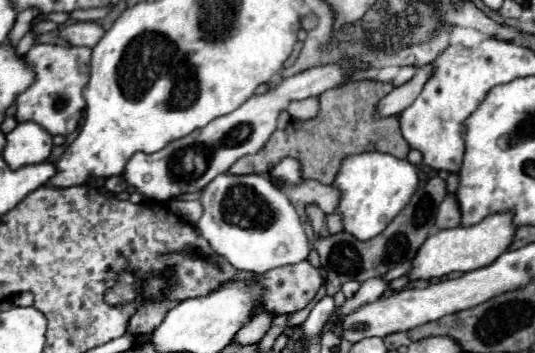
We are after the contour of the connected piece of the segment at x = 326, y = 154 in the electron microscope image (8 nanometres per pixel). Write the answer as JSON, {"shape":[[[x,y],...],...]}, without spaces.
{"shape":[[[360,80],[360,82],[348,82],[340,88],[328,90],[320,94],[320,110],[310,120],[290,120],[284,130],[274,130],[274,134],[268,138],[268,142],[262,146],[258,154],[250,154],[240,158],[228,172],[230,174],[268,174],[270,166],[274,166],[284,156],[294,156],[302,162],[304,178],[318,180],[322,184],[332,184],[336,180],[338,168],[346,156],[362,154],[362,152],[386,152],[396,158],[406,158],[410,144],[406,144],[398,116],[378,118],[376,106],[378,102],[392,92],[392,84],[376,82],[376,80]]]}

